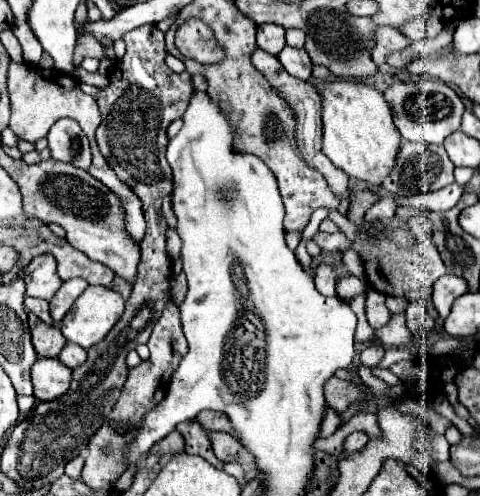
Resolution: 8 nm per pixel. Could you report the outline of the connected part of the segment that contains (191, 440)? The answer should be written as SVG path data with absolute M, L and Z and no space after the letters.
M186 420L186 422L180 422L176 426L176 430L184 436L186 440L186 452L188 454L196 454L196 456L202 456L204 460L208 460L210 464L214 464L216 468L222 468L222 462L214 456L212 452L212 444L210 444L210 438L208 438L208 432L204 428L200 428L200 424L196 420Z

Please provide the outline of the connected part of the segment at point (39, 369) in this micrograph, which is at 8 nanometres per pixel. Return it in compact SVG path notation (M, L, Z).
M38 358L32 366L34 398L40 402L54 400L70 388L72 370L64 368L58 358Z

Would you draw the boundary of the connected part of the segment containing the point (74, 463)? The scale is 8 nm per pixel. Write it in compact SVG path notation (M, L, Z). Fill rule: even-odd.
M76 456L74 460L70 460L68 464L65 466L65 474L70 476L70 478L78 478L80 476L80 472L82 472L82 466L84 466L84 458L82 456Z

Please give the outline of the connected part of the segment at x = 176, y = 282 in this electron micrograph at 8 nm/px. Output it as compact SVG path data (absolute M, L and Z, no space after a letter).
M180 272L176 276L172 276L172 282L170 282L170 294L172 294L172 300L176 304L180 304L180 300L184 300L186 296L186 290L188 290L188 284L186 284L186 276Z

